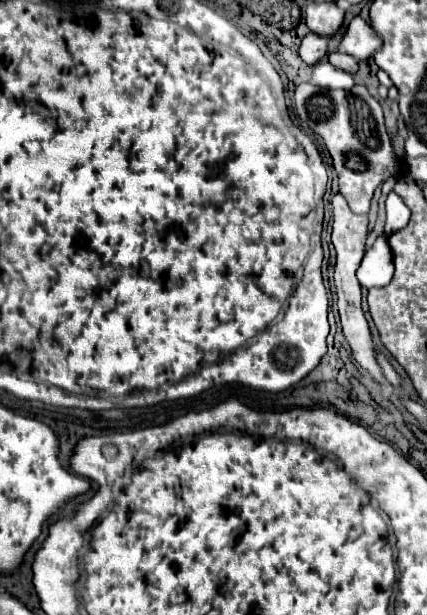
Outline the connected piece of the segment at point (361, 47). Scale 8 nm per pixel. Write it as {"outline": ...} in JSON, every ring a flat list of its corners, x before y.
{"outline":[[355,16,343,34,339,50,355,56,357,60,367,60,377,52,377,48,381,48,381,44,383,42,371,24,361,16]]}

